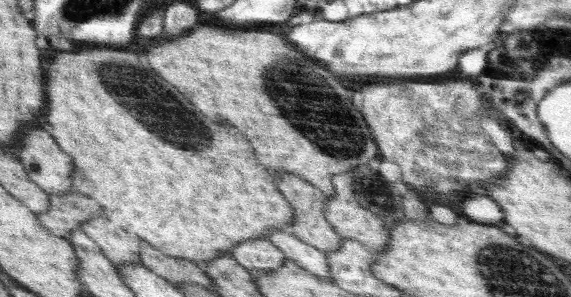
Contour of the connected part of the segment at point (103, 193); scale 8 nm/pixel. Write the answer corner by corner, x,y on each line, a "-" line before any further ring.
94,48
94,50
82,50
82,52
60,52
60,54
54,56
50,68
46,70
46,79
50,80
50,116
46,114
46,124
48,124
50,130
54,132
54,138
58,138
58,144
62,144
62,148
66,148
66,152
70,152
70,156
74,156
74,160
78,160
78,192
82,192
82,194
86,194
86,196
90,196
90,198
96,200
102,207
103,214
107,218
110,218
111,221
116,220
116,224
124,222
124,224
130,228
130,230
126,230
128,233
134,232
136,236
140,236
141,241
146,241
152,248
160,250
162,255
170,256
174,259
190,260
192,264
202,265
206,262
210,262
210,260
218,259
218,256
222,256
222,254
228,254
228,252
230,252
234,246
238,246
240,242
256,240
256,238
266,238
266,232
272,232
272,230
284,230
284,226
288,227
294,223
294,209
292,209
292,205
288,204
288,202
284,200
284,196
276,190
274,178
266,172
266,168
264,168
262,164
256,162
256,158
254,158
254,150
252,150
250,142
248,142
236,128
228,128
228,126
214,124
214,122
210,122
204,114
200,114
198,108
192,106
192,104
182,96
182,92
178,92
172,84
166,84
162,78
158,78
158,76
150,70
148,64
142,64
142,60
140,60
140,52
136,54
136,52
130,52
130,50
112,50
112,48

